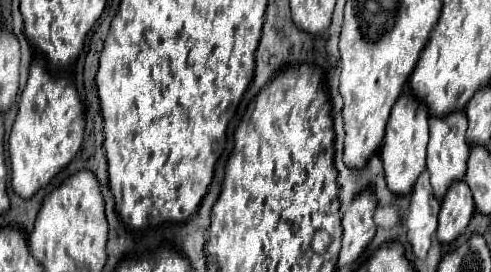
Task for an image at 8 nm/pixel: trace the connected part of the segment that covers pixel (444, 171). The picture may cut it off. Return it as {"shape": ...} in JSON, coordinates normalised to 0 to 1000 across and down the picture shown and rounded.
{"shape":[[[925,412],[908,419],[904,434],[884,434],[876,426],[876,522],[872,522],[872,574],[868,574],[868,618],[876,632],[880,691],[888,728],[904,728],[912,684],[925,662],[941,662],[949,640],[949,588],[957,574],[957,529],[949,515],[949,478],[953,478],[953,434],[945,412]]]}

